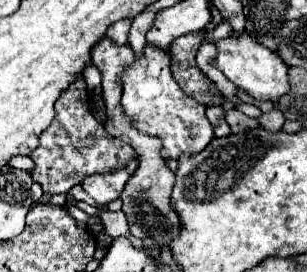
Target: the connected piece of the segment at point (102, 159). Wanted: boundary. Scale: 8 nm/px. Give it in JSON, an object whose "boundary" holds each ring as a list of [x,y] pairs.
{"boundary":[[[81,74],[67,88],[67,92],[59,96],[55,112],[57,114],[51,126],[39,136],[39,146],[29,154],[29,158],[35,162],[31,178],[43,186],[45,194],[67,194],[75,184],[81,184],[85,176],[105,174],[113,170],[117,172],[137,158],[137,152],[133,152],[129,144],[109,136],[109,132],[105,132],[105,126],[95,120],[91,114],[91,94]]]}

